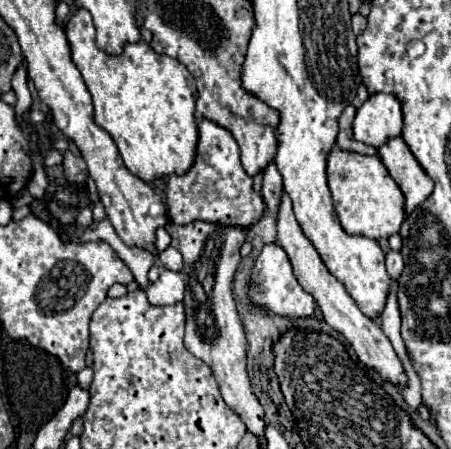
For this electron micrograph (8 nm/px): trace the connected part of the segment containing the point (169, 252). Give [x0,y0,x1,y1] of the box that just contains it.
[160,248,182,272]

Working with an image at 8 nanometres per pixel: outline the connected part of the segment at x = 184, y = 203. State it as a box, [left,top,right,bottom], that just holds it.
[166,120,264,228]

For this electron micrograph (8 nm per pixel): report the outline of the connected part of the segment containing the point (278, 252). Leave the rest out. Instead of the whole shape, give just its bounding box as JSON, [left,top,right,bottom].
[248,244,316,320]

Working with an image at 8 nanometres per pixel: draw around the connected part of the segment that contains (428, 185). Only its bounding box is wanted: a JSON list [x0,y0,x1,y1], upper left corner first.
[378,136,434,214]

